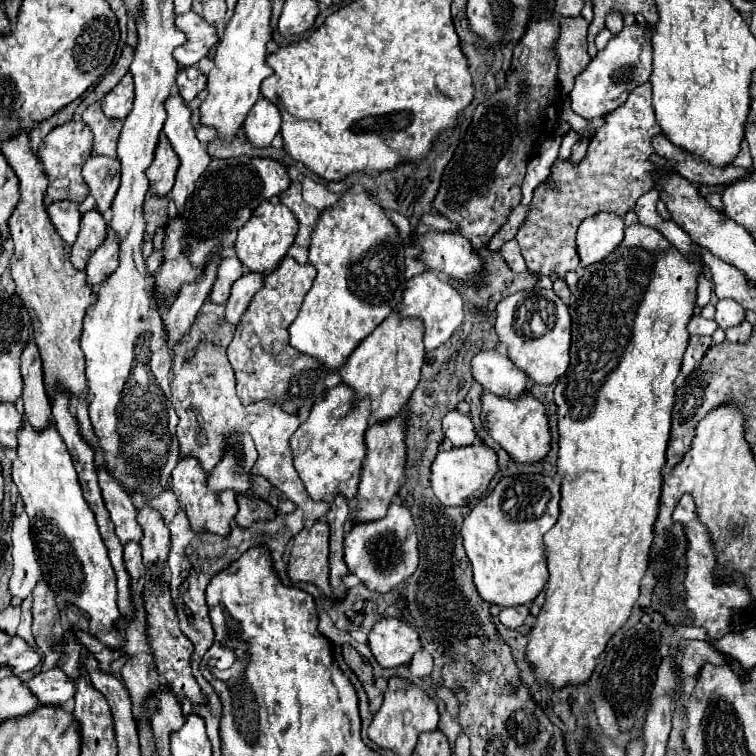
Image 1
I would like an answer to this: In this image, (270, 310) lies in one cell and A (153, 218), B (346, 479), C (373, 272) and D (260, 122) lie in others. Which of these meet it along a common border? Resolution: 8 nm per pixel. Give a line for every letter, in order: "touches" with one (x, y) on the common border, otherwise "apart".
A: apart
B: touches (321, 399)
C: touches (296, 317)
D: apart

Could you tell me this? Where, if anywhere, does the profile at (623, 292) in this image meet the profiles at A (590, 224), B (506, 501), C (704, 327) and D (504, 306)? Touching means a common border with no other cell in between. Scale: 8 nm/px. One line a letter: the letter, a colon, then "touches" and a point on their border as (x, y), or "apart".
A: touches (610, 254)
B: touches (550, 529)
C: touches (687, 325)
D: touches (570, 342)

